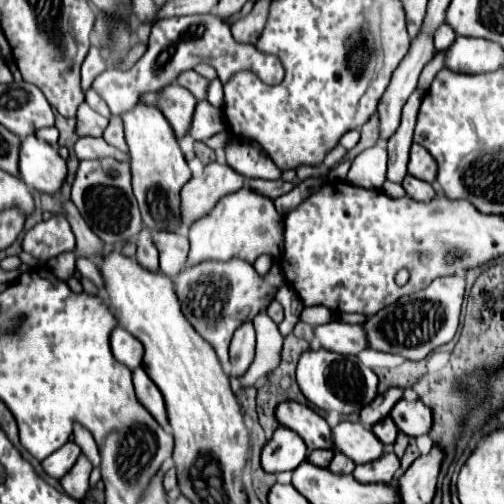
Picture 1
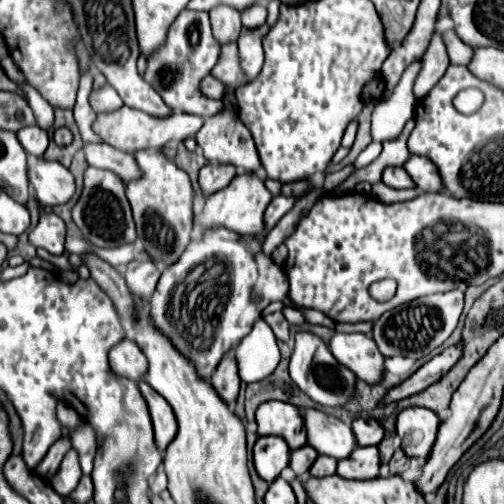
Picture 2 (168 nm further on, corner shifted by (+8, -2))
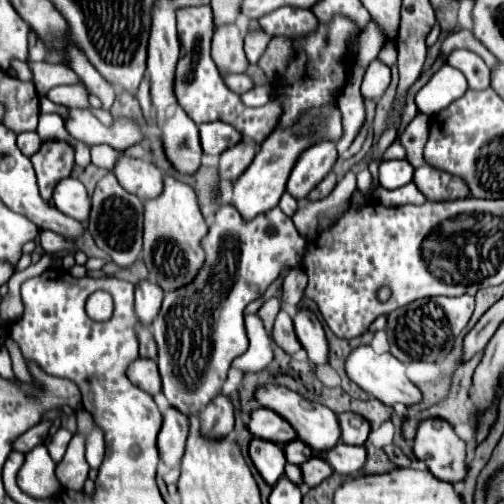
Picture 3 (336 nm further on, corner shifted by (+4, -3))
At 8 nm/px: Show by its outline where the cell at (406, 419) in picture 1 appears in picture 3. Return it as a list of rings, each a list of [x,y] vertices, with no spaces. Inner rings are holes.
[[[424,420],[420,424],[414,454],[440,480],[462,482],[468,474],[466,444],[444,420]]]

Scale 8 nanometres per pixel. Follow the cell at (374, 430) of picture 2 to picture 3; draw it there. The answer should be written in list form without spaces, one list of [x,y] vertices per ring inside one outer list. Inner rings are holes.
[[[344,412],[338,414],[340,420],[340,440],[346,444],[364,444],[368,434],[370,434],[370,424],[354,414],[354,412]]]

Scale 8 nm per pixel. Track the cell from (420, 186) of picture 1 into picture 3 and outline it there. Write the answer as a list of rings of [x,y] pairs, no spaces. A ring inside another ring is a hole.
[[[382,160],[378,166],[380,186],[388,190],[400,188],[412,182],[412,174],[414,174],[414,168],[412,164],[408,164],[408,160]]]

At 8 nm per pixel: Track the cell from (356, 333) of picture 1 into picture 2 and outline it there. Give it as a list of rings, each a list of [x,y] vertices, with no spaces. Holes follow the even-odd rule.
[[[334,333],[328,347],[342,365],[350,367],[356,377],[364,379],[366,383],[378,383],[382,379],[384,357],[370,335]]]

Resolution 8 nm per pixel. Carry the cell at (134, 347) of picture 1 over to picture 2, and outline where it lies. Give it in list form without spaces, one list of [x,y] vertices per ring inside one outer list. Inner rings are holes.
[[[122,339],[118,345],[114,345],[108,353],[108,359],[110,359],[110,367],[116,375],[128,377],[132,381],[140,381],[148,369],[144,353],[130,339]]]

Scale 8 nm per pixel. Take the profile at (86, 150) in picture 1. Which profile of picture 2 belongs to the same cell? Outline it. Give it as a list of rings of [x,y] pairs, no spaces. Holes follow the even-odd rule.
[[[84,143],[82,151],[84,151],[88,165],[98,167],[98,169],[108,169],[108,171],[120,175],[122,181],[130,181],[140,175],[134,155],[120,151],[108,143]]]

